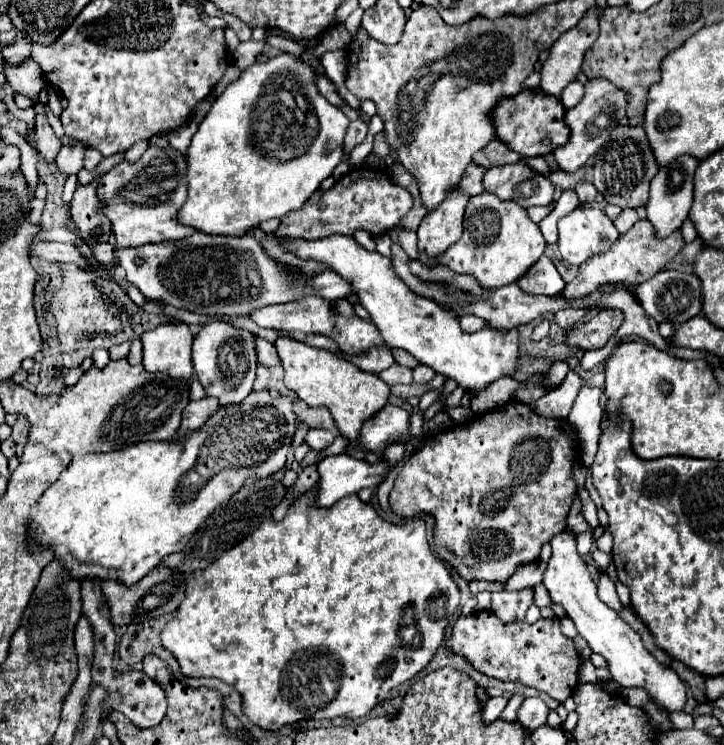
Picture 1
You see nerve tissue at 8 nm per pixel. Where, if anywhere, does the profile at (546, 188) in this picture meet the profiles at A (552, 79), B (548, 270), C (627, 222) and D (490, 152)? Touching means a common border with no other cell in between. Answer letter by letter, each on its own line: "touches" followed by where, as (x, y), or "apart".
A: apart
B: apart
C: apart
D: touches (503, 164)

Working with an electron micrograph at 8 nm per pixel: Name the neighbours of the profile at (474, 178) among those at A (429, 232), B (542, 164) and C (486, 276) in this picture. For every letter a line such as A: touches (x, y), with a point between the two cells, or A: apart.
A: touches (463, 191)
B: apart
C: touches (477, 194)

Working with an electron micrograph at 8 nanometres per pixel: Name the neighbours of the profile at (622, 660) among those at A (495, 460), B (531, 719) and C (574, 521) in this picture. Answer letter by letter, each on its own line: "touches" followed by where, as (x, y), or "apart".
A: touches (557, 534)
B: apart
C: touches (572, 531)

